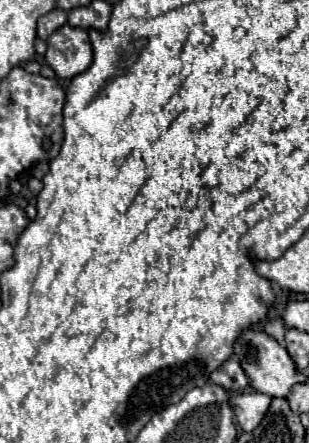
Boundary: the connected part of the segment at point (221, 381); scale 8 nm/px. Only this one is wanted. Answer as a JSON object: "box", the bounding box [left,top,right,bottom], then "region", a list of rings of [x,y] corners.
{"box":[210,359,248,391],"region":[[[228,359],[222,363],[222,367],[218,367],[214,373],[210,373],[212,383],[224,387],[226,391],[242,391],[248,387],[248,379],[246,373],[242,371],[242,367],[238,367],[238,361]]]}

